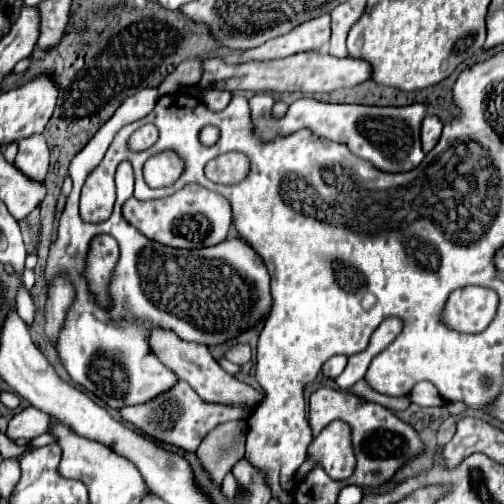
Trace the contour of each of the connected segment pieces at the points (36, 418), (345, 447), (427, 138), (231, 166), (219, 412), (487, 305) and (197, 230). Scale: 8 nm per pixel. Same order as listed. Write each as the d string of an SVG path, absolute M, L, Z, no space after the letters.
M27 406L9 420L5 434L9 440L19 440L19 438L31 440L39 434L45 434L47 428L49 428L49 416L33 406Z
M335 420L311 440L307 458L297 470L297 478L303 480L315 466L321 466L333 480L345 480L353 474L355 456L351 448L351 430L347 424Z
M425 116L421 122L421 144L423 144L423 152L433 150L433 146L437 144L439 136L441 136L441 120L437 116Z
M227 152L205 166L205 176L217 184L237 184L249 174L249 158L241 152Z
M179 380L175 386L171 386L171 390L167 390L167 394L159 394L159 398L139 404L139 406L125 406L119 410L121 418L129 424L133 424L137 430L141 430L143 434L151 436L157 442L165 442L171 446L177 446L185 452L195 452L195 448L199 446L199 442L203 440L203 436L217 424L227 422L227 420L245 420L249 418L253 410L247 410L243 406L227 406L227 404L215 404L215 402L205 402L201 400L195 390Z
M467 286L455 290L447 302L445 320L451 328L467 334L483 332L495 318L497 294L489 288Z
M187 184L173 196L159 200L129 198L123 204L123 216L149 240L173 248L205 248L223 242L231 226L231 204L217 192L197 184Z

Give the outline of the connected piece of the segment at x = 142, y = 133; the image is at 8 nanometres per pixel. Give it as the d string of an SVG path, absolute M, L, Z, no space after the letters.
M153 124L144 125L136 130L129 138L129 148L133 151L141 151L150 148L158 139L159 132Z

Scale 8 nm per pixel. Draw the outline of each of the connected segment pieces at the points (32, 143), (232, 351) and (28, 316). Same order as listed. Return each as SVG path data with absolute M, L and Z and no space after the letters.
M43 134L25 138L19 142L19 152L13 160L13 166L23 172L25 178L43 182L49 168L49 146Z
M233 344L227 348L225 358L235 364L245 364L251 360L251 348L247 344Z
M23 282L19 286L19 290L17 290L17 312L19 312L19 316L23 318L23 322L27 326L33 324L33 320L35 320L35 304L33 304L31 294L25 290Z

